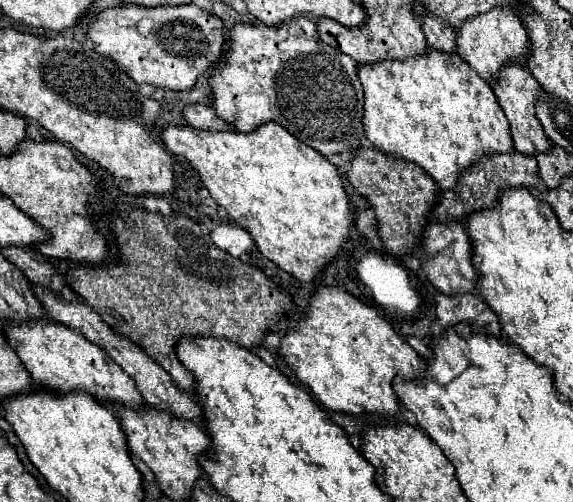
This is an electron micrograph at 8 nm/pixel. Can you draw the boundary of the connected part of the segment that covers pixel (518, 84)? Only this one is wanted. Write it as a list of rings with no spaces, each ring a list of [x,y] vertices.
[[[506,64],[500,70],[500,80],[490,84],[498,104],[502,106],[506,118],[510,120],[510,134],[512,134],[512,142],[514,142],[514,150],[534,156],[534,152],[538,152],[538,148],[546,148],[546,144],[550,144],[550,140],[546,138],[546,134],[542,132],[542,126],[538,124],[536,116],[534,116],[534,98],[542,92],[540,84],[534,80],[534,76],[528,72],[528,68],[524,68],[522,64]]]

